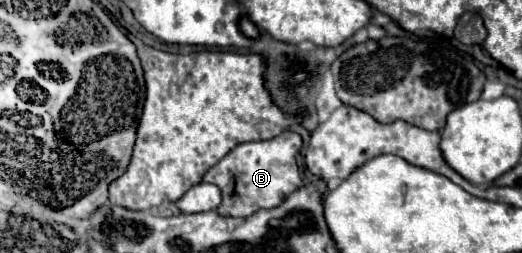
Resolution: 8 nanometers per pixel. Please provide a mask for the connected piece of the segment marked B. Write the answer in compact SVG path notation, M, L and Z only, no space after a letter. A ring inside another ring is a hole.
M282 132L280 136L266 142L246 142L242 146L236 146L204 176L204 182L212 182L222 190L222 204L218 212L222 216L244 218L256 212L258 208L278 206L292 190L302 186L296 158L294 158L300 148L302 148L302 140L294 132Z

